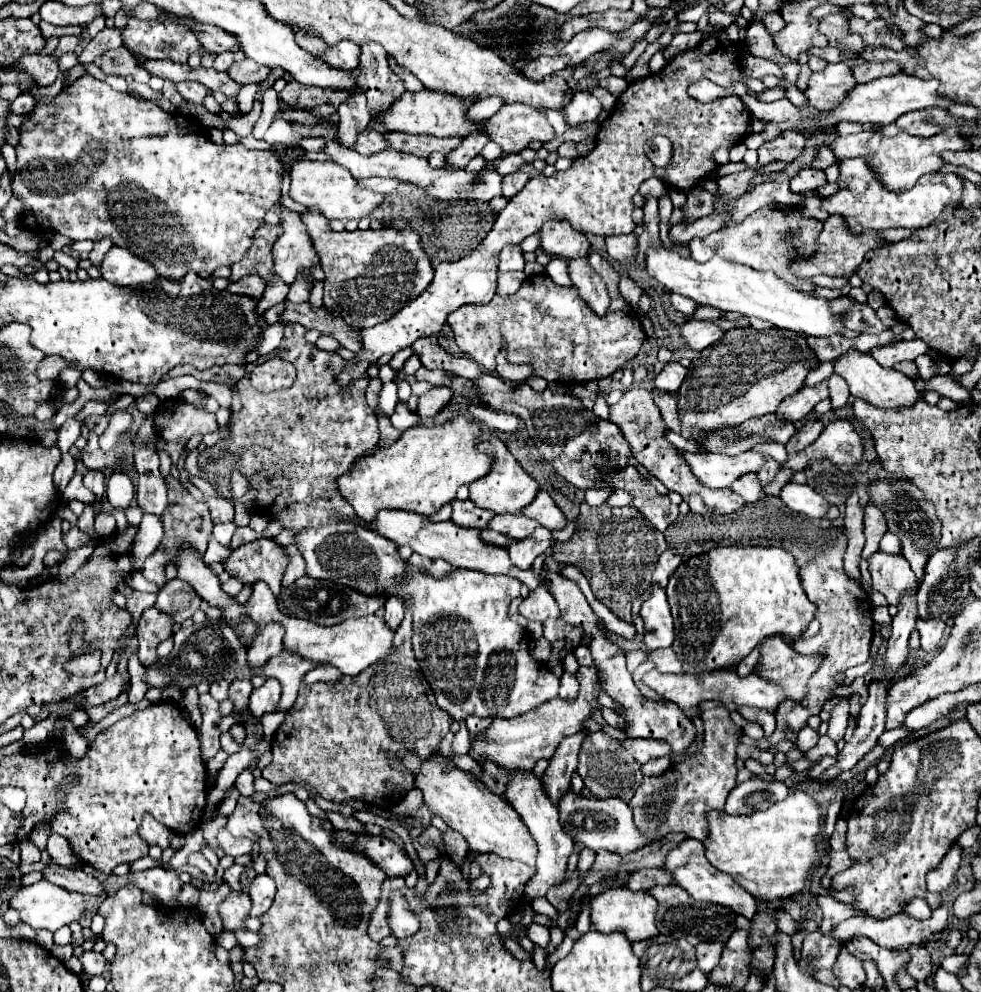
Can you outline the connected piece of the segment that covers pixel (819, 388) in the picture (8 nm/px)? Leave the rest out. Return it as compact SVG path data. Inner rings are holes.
M823 381L815 387L799 389L793 397L787 397L781 403L781 407L775 411L775 415L781 423L803 421L811 413L811 409L823 399L827 399L827 381Z

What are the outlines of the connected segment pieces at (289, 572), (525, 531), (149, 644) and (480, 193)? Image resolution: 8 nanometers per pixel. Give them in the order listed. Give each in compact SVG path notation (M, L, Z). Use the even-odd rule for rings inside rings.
M288 545L283 547L289 556L289 563L285 570L285 577L283 577L283 585L291 585L297 577L306 575L306 563L301 553L295 545Z
M495 515L489 525L487 525L491 531L497 531L497 533L503 533L507 537L513 537L513 539L525 539L533 533L533 529L537 527L537 521L531 521L529 517L521 517L521 515Z
M155 607L147 609L141 615L137 629L135 629L137 631L135 635L139 639L137 655L139 655L143 665L151 665L157 659L155 649L163 639L173 635L171 629L173 629L173 621L169 621L169 617L165 617L165 613L157 613Z
M327 141L323 151L331 157L331 161L347 167L353 177L357 179L367 179L367 177L397 177L409 183L415 183L419 187L423 187L427 193L431 193L433 197L441 199L441 201L449 201L449 199L477 199L477 201L491 201L493 197L501 195L501 175L497 171L485 171L483 175L477 173L467 173L467 171L445 171L445 169L433 169L429 167L427 159L423 157L415 157L411 153L401 153L395 149L383 149L379 153L373 155L361 155L353 149L347 149L335 141ZM477 177L481 177L481 181L475 181Z

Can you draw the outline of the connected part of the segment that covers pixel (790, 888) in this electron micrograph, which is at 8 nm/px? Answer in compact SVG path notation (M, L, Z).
M791 791L785 801L773 803L769 809L755 811L753 815L727 815L721 811L709 811L707 821L709 821L709 835L703 847L707 861L715 869L731 875L743 889L747 889L753 897L763 901L787 899L801 893L809 871L819 859L815 841L821 831L821 817L819 817L819 805L813 801L811 795L803 791Z

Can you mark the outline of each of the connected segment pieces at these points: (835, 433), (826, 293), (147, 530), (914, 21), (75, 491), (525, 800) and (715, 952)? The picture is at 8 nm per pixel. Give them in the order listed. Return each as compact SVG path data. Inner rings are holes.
M839 419L839 421L833 421L829 423L823 433L819 435L819 439L815 443L811 443L809 447L801 449L801 451L793 451L789 453L785 465L779 465L779 473L775 475L775 479L767 485L763 485L763 493L765 495L773 495L773 497L779 497L781 489L791 481L793 473L797 471L803 471L805 467L809 467L809 463L813 461L823 461L823 459L829 459L837 469L841 469L843 473L851 473L855 469L855 465L861 463L861 457L863 457L863 437L859 435L859 431L855 429L855 425L847 419Z
M845 285L845 287L841 287L841 289L819 289L819 287L815 287L815 289L813 289L813 295L815 295L815 297L821 297L821 299L835 299L835 297L847 295L849 289L851 289L849 285Z
M143 515L143 521L139 525L139 533L133 543L133 557L135 557L135 571L143 571L143 561L157 549L161 543L163 529L157 515Z
M873 1L873 5L875 5L875 11L879 13L879 17L883 17L885 21L895 23L895 25L905 33L905 43L907 43L909 47L917 47L919 41L925 39L925 35L923 35L923 31L921 31L923 21L917 19L917 17L913 17L913 15L909 15L909 13L905 11L903 3L897 5L897 13L889 13L889 5L887 5L887 3L875 3L875 1Z
M75 473L73 475L73 479L69 481L69 485L63 489L63 493L61 493L61 501L63 503L69 503L69 501L73 501L73 499L77 499L77 501L83 501L85 505L87 503L93 503L97 497L95 497L95 493L91 493L85 485L83 485L83 475L81 473Z
M513 771L513 773L509 773L505 795L507 795L509 803L513 805L513 809L521 815L523 823L527 825L529 833L533 835L533 839L539 847L537 875L533 877L533 881L529 881L529 885L524 889L525 898L531 903L535 898L544 897L549 887L563 883L565 873L567 873L567 861L569 861L569 855L573 853L573 841L569 841L569 835L563 833L563 829L559 825L557 807L547 797L547 793L541 785L541 779L535 773L531 773L531 771L517 771L517 773Z
M699 943L695 949L697 949L697 967L703 971L703 973L709 973L717 961L721 959L721 943Z

